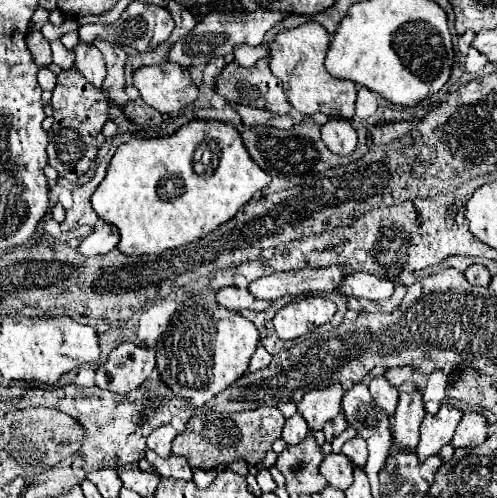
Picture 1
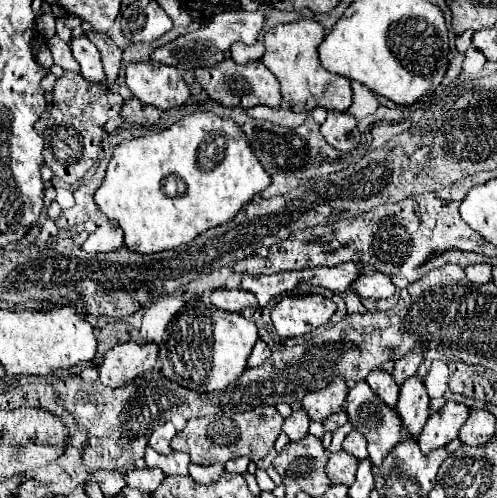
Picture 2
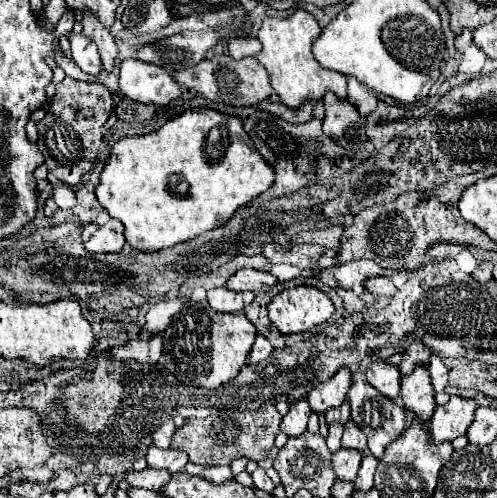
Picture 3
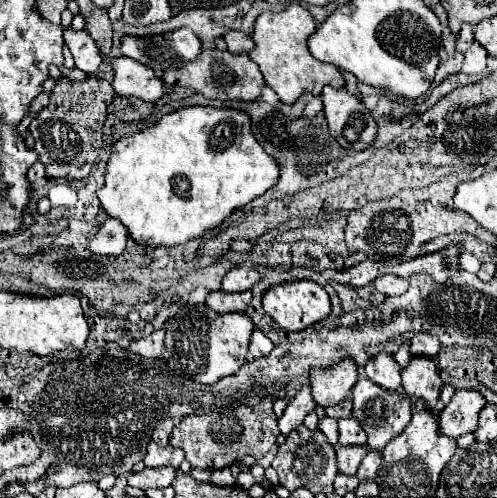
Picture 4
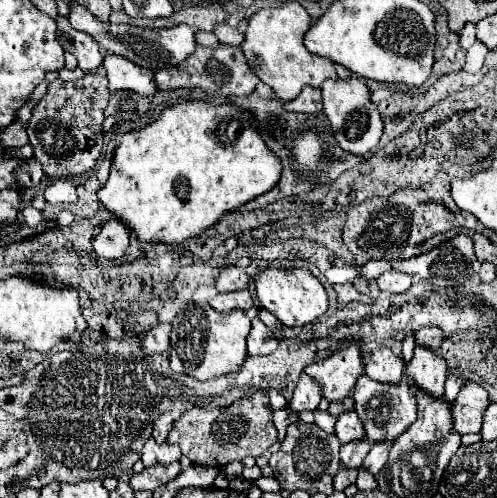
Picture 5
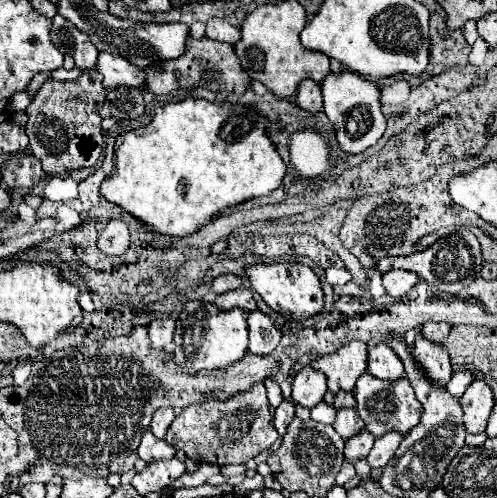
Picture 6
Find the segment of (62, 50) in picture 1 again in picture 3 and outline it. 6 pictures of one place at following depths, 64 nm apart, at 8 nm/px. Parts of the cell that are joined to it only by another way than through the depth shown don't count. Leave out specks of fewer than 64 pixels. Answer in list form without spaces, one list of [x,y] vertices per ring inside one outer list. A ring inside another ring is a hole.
[[[67,10],[59,20],[58,24],[55,28],[55,34],[58,36],[58,39],[60,35],[63,32],[72,31],[73,24],[75,23],[75,17],[72,10]],[[59,41],[58,44],[56,44],[56,53],[57,55],[60,55],[58,56],[58,66],[66,72],[66,76],[85,82],[98,82],[98,79],[95,76],[88,76],[86,72],[80,72],[80,68],[78,68],[72,60],[68,60],[68,58],[62,54]]]

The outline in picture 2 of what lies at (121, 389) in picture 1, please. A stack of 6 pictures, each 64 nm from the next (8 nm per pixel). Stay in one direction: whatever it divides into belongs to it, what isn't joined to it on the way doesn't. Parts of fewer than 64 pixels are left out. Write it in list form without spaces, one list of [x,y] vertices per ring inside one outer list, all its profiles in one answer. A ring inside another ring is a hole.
[[[126,342],[110,348],[100,366],[100,380],[106,386],[124,386],[146,370],[152,370],[158,360],[158,344]]]

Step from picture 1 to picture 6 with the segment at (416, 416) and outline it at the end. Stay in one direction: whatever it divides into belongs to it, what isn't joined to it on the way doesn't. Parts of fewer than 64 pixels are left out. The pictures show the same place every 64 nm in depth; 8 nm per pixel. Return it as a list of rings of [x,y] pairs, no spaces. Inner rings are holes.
[[[418,334],[412,354],[420,362],[420,366],[424,368],[430,380],[434,380],[436,384],[448,384],[448,380],[452,378],[452,366],[450,366],[450,356],[444,346],[434,344],[426,340],[422,334]]]

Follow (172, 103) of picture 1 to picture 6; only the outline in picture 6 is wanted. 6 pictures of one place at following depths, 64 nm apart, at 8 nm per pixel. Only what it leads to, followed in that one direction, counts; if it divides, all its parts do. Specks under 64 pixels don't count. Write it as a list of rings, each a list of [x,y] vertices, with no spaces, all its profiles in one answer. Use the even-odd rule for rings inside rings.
[[[100,52],[96,70],[102,74],[104,88],[114,88],[114,86],[130,86],[130,88],[140,88],[144,84],[144,70],[132,66],[128,60],[122,56],[110,54],[110,52]]]

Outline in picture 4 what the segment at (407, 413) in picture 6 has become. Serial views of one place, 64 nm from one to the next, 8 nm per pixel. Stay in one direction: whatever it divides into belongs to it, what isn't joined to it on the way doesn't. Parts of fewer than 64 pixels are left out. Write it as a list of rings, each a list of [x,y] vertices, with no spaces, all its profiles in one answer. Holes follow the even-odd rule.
[[[362,376],[354,388],[352,388],[352,400],[354,400],[354,410],[352,416],[360,422],[368,436],[368,446],[372,450],[384,450],[384,446],[394,440],[406,426],[408,420],[412,420],[412,400],[408,400],[402,392],[388,392],[386,388],[380,388],[378,384],[372,384],[366,376]]]

